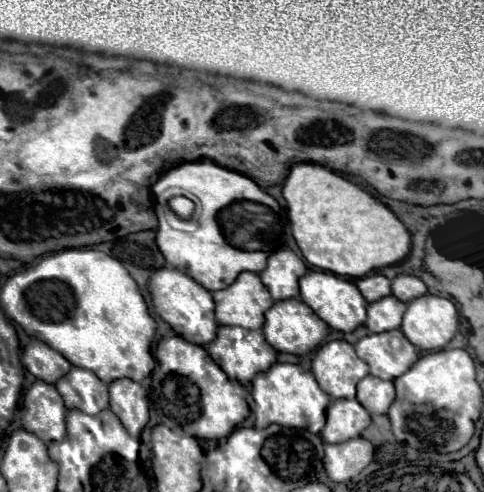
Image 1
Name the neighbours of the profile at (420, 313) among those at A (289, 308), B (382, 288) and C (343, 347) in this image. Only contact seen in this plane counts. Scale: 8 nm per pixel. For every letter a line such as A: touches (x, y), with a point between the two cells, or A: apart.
A: apart
B: apart
C: apart

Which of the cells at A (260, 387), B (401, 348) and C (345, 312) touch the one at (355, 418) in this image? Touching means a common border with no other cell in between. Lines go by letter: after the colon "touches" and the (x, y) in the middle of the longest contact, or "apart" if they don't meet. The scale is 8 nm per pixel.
A: touches (326, 411)
B: apart
C: apart

